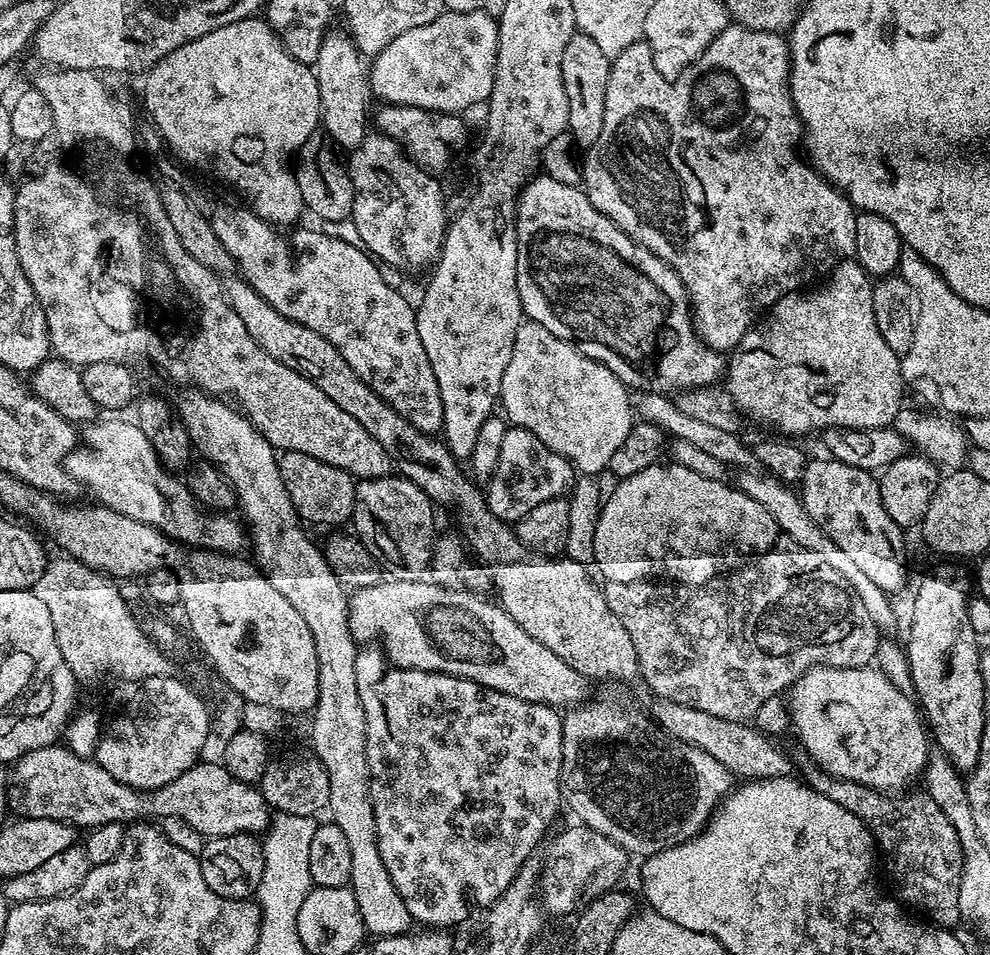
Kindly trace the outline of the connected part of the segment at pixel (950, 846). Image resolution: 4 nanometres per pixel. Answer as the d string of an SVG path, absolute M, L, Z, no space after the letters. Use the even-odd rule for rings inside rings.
M804 758L798 764L798 772L804 783L826 794L826 798L834 798L838 806L857 816L872 833L879 851L893 856L892 880L896 883L895 895L909 909L917 908L912 910L917 913L925 912L929 916L925 917L933 925L949 930L961 923L958 894L960 876L964 873L964 854L958 840L958 830L954 830L954 825L950 818L946 818L942 806L938 806L938 802L934 802L927 791L909 791L907 794L879 792L876 788L868 788L858 782L839 780L837 776L822 771L810 758Z

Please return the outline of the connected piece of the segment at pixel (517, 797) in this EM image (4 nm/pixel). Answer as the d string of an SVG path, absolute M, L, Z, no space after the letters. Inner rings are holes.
M364 646L356 654L356 681L358 682L358 698L362 698L362 710L366 714L366 758L368 759L369 794L372 796L374 825L377 827L377 846L386 871L393 879L397 893L402 896L406 904L406 910L412 915L413 921L420 926L431 926L436 930L452 930L455 924L460 924L471 912L487 910L498 897L514 882L518 870L526 861L533 859L536 847L545 843L549 835L548 827L556 820L560 808L562 812L562 793L560 790L560 767L562 766L562 726L564 721L557 709L551 708L548 704L535 704L526 702L522 698L514 698L510 694L502 694L493 688L482 688L472 680L465 680L462 676L448 676L445 672L427 672L426 670L414 670L413 668L398 668L388 663L383 651L376 646Z

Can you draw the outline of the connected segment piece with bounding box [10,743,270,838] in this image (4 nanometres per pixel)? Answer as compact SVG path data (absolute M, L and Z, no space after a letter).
M54 743L49 748L27 752L15 761L10 772L10 808L13 813L17 812L15 815L20 818L53 819L71 824L77 830L93 830L108 823L156 822L163 817L173 816L190 822L190 826L194 826L194 830L201 832L205 838L229 836L238 832L263 833L270 824L270 809L263 800L259 787L238 782L238 778L234 778L225 770L223 763L204 763L198 762L190 766L186 774L178 774L174 782L166 782L166 786L161 788L131 788L118 782L118 778L106 774L106 770L102 770L102 766L96 763L95 759L79 756L74 754L71 748Z

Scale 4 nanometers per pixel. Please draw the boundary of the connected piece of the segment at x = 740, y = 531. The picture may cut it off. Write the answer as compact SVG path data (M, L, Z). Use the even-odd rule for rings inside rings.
M657 462L650 468L644 468L638 474L623 477L614 494L610 499L603 501L600 509L600 517L596 523L596 533L594 534L594 550L592 560L596 564L595 571L604 575L603 579L607 582L638 582L639 580L655 581L659 578L664 582L675 582L678 584L704 584L710 578L723 576L724 573L739 568L741 564L751 561L753 558L761 556L777 543L778 529L774 518L754 498L750 498L745 492L740 491L739 487L728 485L724 480L711 480L702 478L702 474L694 474L694 470L686 470L681 464L675 462Z

